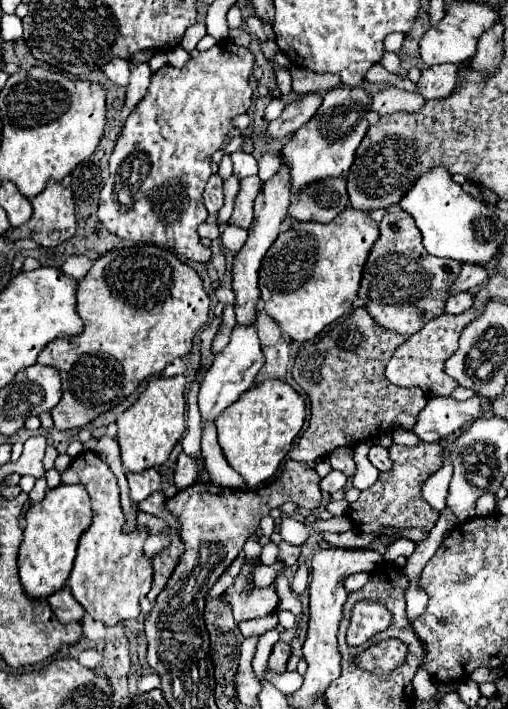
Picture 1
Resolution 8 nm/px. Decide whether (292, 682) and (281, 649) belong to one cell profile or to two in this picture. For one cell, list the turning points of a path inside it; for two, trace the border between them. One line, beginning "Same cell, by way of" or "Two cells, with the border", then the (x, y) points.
Two cells, with the border (268, 665), (271, 669), (274, 669), (276, 672), (279, 673), (286, 671)

